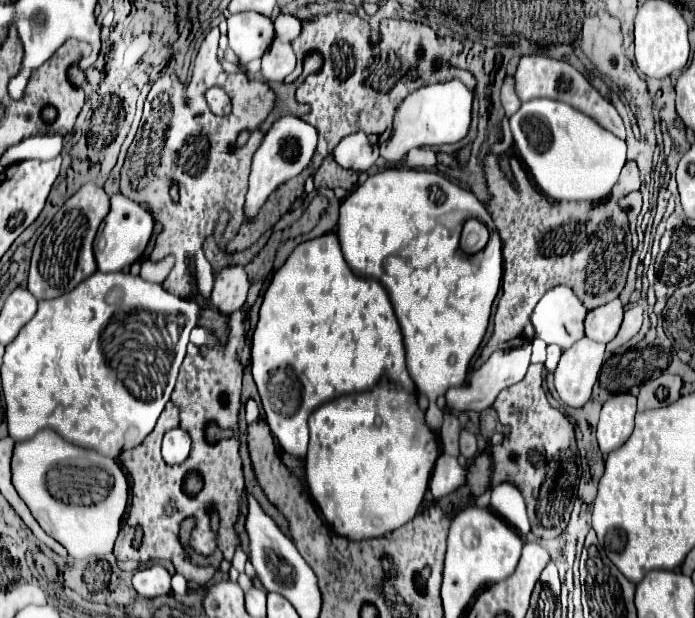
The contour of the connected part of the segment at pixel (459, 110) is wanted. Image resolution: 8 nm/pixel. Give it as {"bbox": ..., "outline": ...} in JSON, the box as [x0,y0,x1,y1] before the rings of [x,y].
{"bbox":[380,80,472,164],"outline":[[[450,80],[444,84],[432,84],[414,90],[404,98],[394,116],[394,132],[392,138],[380,146],[380,156],[386,162],[400,164],[402,158],[412,148],[420,146],[436,146],[436,144],[454,144],[468,134],[470,112],[472,112],[472,92],[460,82]]]}

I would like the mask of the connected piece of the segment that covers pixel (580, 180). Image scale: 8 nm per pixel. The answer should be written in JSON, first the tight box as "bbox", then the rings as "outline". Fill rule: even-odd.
{"bbox":[510,98,626,202],"outline":[[[536,98],[520,106],[520,110],[510,118],[510,130],[514,136],[514,150],[530,170],[536,186],[552,200],[588,200],[598,202],[606,198],[612,186],[618,182],[620,170],[626,164],[626,142],[604,130],[596,120],[572,108],[566,102]]]}

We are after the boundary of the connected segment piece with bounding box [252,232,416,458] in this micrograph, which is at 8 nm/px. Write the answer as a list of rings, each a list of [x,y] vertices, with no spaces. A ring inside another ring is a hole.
[[[336,232],[298,244],[284,266],[274,272],[272,282],[264,292],[260,318],[252,334],[252,376],[266,412],[266,422],[280,448],[290,456],[304,458],[308,448],[308,416],[320,404],[342,394],[374,388],[384,374],[392,376],[392,382],[408,392],[416,390],[406,370],[402,332],[386,290],[372,278],[358,278],[352,274],[344,262]]]

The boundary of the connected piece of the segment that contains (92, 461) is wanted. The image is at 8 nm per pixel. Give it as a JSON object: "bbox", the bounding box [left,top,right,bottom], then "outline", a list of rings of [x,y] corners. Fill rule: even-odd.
{"bbox":[12,430,128,558],"outline":[[[40,430],[32,440],[16,444],[16,452],[12,458],[12,482],[42,530],[58,540],[72,558],[112,552],[128,504],[128,480],[122,468],[112,458],[102,456],[94,450],[76,448],[52,430]]]}

